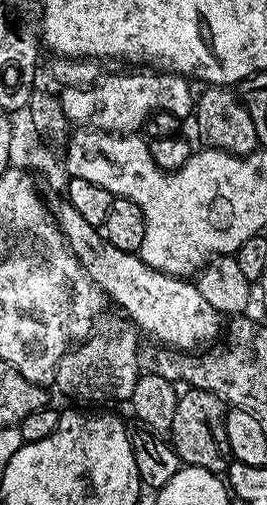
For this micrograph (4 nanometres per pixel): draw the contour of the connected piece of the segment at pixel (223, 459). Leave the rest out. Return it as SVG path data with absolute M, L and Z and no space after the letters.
M190 388L183 391L178 397L176 414L172 414L172 426L168 433L168 439L174 445L176 454L182 459L183 465L203 467L204 470L222 474L229 469L232 463L230 447L228 446L228 430L226 429L227 405L216 394L205 392L202 388Z

